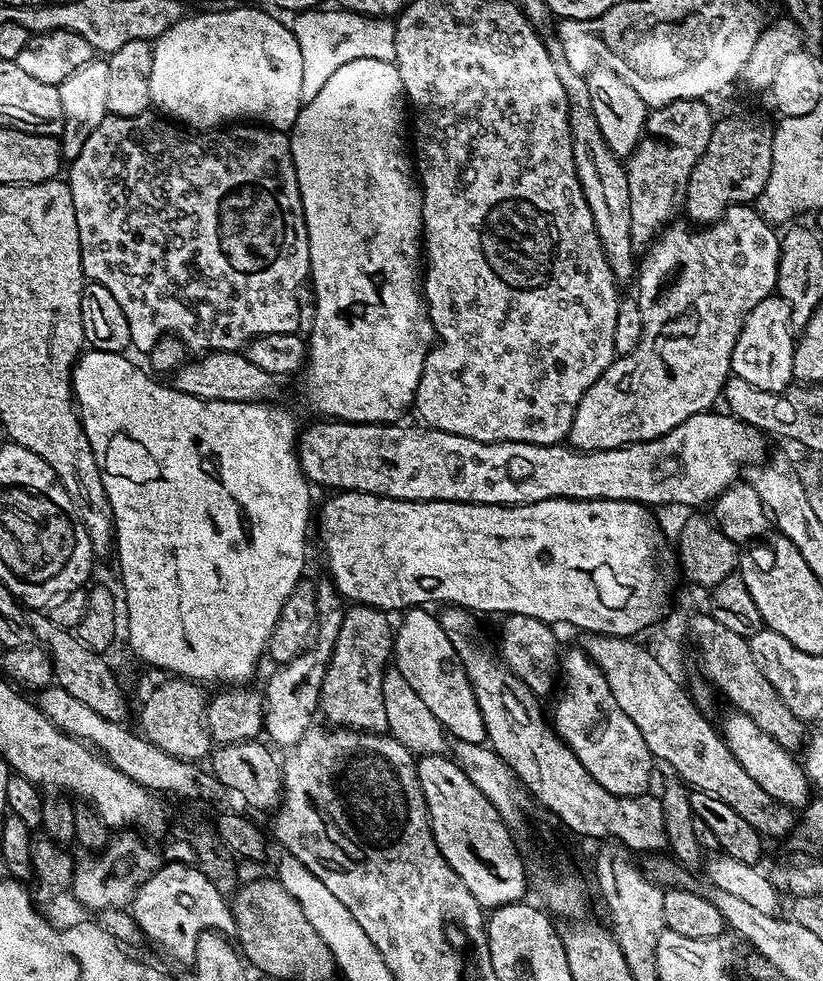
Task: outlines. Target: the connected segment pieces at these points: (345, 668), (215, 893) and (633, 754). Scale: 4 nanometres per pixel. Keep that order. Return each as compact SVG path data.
M352 604L351 607L345 611L344 621L338 630L338 638L334 642L334 650L332 651L332 657L328 663L328 669L326 670L326 678L322 682L322 690L320 691L322 716L325 716L325 718L329 720L329 722L327 721L329 725L350 728L361 732L375 732L377 734L383 733L385 729L387 729L386 711L382 700L382 686L385 671L394 656L394 628L391 623L388 625L388 620L390 620L389 613L381 612L378 608L367 608L364 604Z
M161 863L156 871L148 873L132 897L130 913L146 940L153 940L170 959L191 965L196 958L200 936L211 932L228 934L233 931L232 910L218 886L206 878L199 866L171 863Z
M576 646L562 656L562 680L564 689L556 700L556 709L550 712L550 723L557 736L567 744L578 762L610 794L615 796L642 796L649 791L654 757L642 738L642 730L626 718L622 706L618 706L602 670Z

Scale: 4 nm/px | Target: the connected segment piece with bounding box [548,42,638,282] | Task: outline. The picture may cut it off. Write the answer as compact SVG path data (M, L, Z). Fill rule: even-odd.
M558 42L548 44L548 53L554 62L554 70L558 70L562 90L566 90L574 166L578 182L582 186L582 194L590 206L590 214L594 218L594 226L602 242L606 262L610 262L610 270L617 281L624 282L631 276L633 279L638 272L638 256L632 253L634 245L630 230L630 186L625 161L616 156L614 150L610 150L606 138L602 136L602 130L598 128L598 118L594 118L594 106L590 106L590 90L585 75L574 70L570 62L566 62L564 51Z

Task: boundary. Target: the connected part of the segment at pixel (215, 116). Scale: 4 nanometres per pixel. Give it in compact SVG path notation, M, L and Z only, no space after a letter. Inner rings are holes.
M259 6L185 15L153 43L152 108L169 121L181 122L192 130L216 130L229 122L239 121L236 120L239 116L244 119L241 121L255 121L257 125L269 126L278 132L291 130L302 107L302 50L298 50L298 38L294 38L291 27L279 18Z

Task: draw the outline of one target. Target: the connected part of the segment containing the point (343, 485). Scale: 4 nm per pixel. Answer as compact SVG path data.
M709 410L707 412L700 412L691 418L682 422L682 425L676 426L674 430L670 430L666 435L660 436L658 439L644 440L642 443L628 444L626 447L615 448L614 450L598 451L598 452L577 452L571 446L565 446L563 443L558 444L527 444L526 442L478 442L474 438L462 438L458 434L450 434L449 432L440 432L437 428L429 428L427 426L419 426L420 428L403 428L403 423L393 422L391 424L349 424L347 422L320 422L324 424L312 424L308 428L308 432L301 431L298 436L298 455L300 457L300 469L304 472L309 482L313 485L321 484L324 488L332 488L328 490L343 490L345 492L365 492L366 494L374 494L375 496L385 496L386 498L394 498L395 500L453 500L454 502L462 502L463 504L533 504L534 502L542 502L543 500L628 500L637 501L640 504L647 504L651 507L658 508L662 504L672 504L674 506L700 506L709 501L715 501L721 493L727 491L729 485L737 481L737 476L745 464L752 464L751 466L759 465L765 459L766 448L764 446L764 436L759 430L749 426L749 424L742 423L741 420L735 416L722 412L716 413L716 410Z

